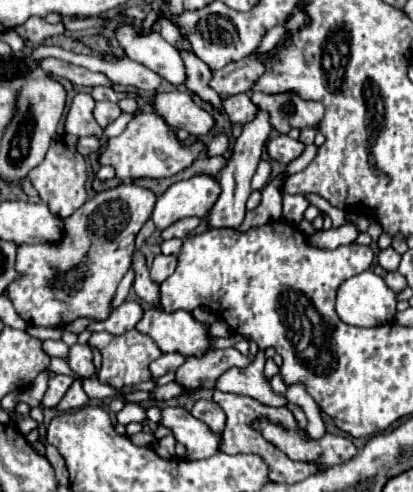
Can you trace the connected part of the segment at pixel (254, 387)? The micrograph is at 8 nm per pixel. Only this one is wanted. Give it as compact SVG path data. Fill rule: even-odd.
M264 351L258 353L256 361L252 361L246 369L228 369L216 383L216 389L246 395L256 399L268 407L286 407L288 399L284 395L274 393L270 381L264 375Z

